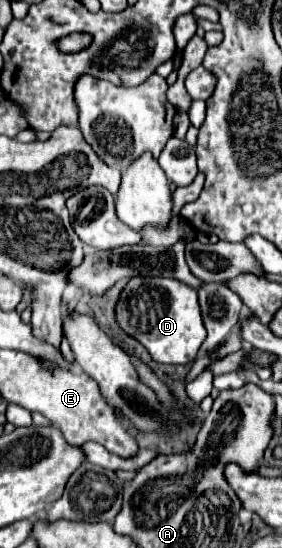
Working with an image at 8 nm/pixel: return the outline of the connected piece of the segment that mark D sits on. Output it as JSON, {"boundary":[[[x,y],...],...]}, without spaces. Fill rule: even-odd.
{"boundary":[[[129,278],[115,306],[115,320],[125,334],[139,340],[151,358],[161,364],[193,362],[207,336],[197,302],[197,290],[173,278]]]}

